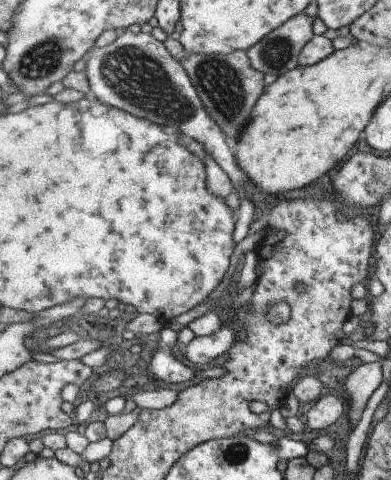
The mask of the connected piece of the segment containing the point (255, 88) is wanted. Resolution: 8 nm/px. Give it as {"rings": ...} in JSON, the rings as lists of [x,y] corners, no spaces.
{"rings":[[[235,51],[231,55],[187,55],[183,53],[183,67],[197,85],[207,111],[217,119],[221,129],[229,135],[231,143],[237,143],[245,133],[245,127],[253,119],[253,111],[265,93],[265,73],[255,69],[249,51]]]}

